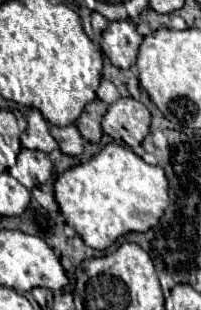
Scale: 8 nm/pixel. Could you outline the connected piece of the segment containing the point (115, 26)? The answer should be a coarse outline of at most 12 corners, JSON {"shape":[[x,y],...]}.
{"shape":[[128,20],[110,22],[100,46],[114,66],[136,62],[142,36]]}

